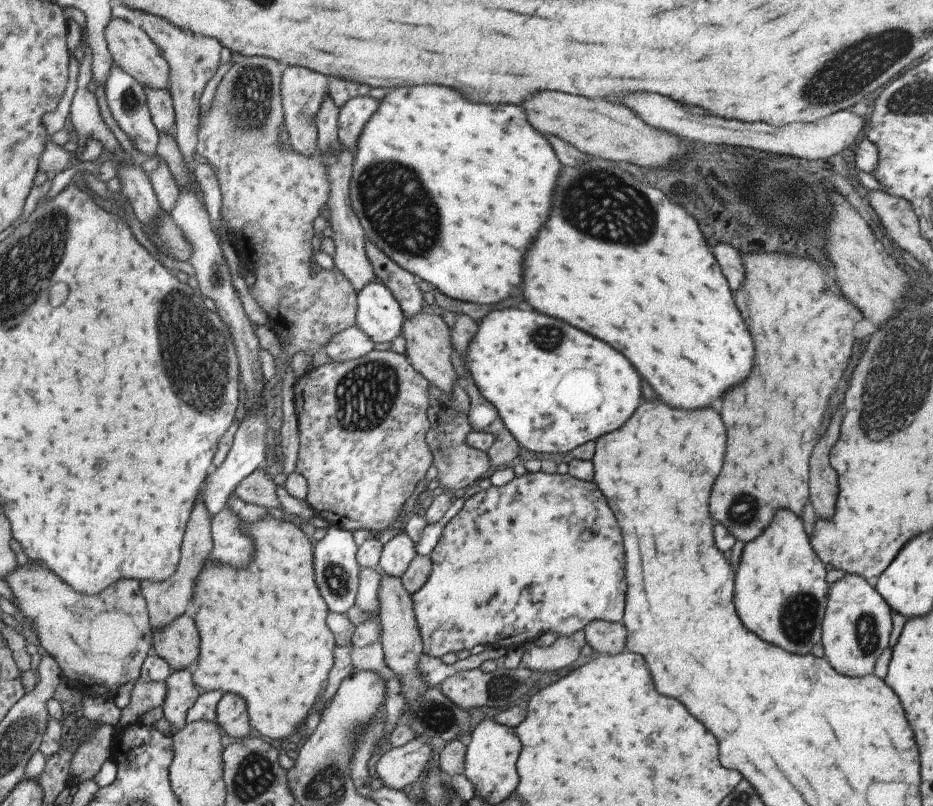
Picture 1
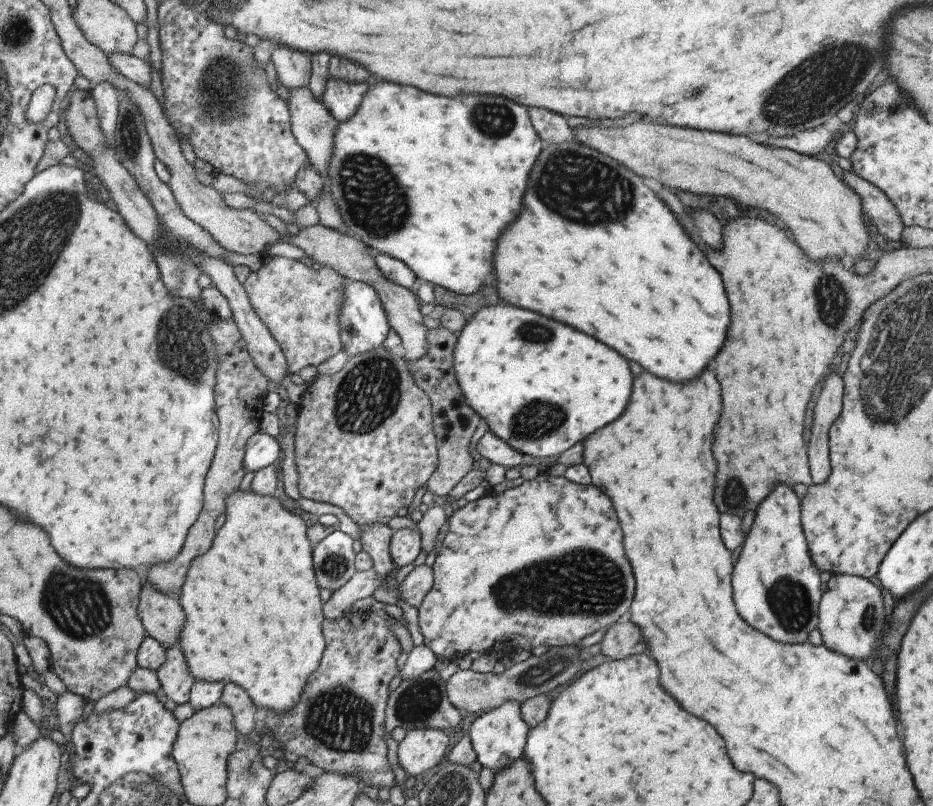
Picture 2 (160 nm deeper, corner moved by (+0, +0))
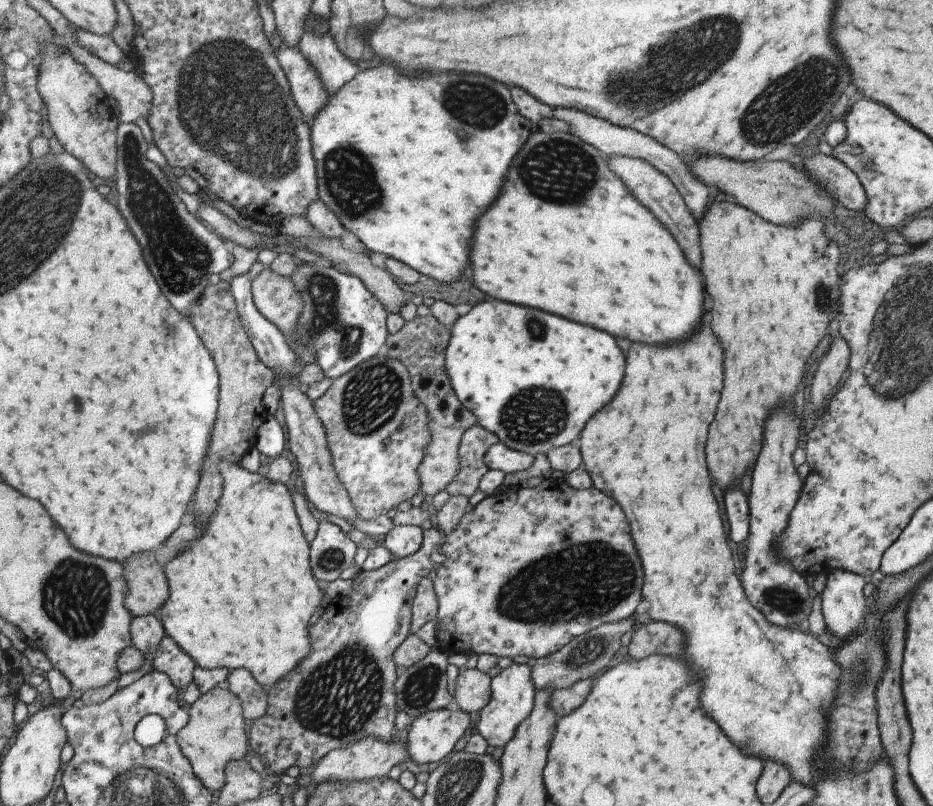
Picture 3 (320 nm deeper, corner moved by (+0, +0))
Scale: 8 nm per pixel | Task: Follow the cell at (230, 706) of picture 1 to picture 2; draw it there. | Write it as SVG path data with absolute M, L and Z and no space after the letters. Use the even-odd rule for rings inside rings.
M227 683L222 688L220 701L231 709L234 727L239 736L251 732L260 713L249 695L240 686Z

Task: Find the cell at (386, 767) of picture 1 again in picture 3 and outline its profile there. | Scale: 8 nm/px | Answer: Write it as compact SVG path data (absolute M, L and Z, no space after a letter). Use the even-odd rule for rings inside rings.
M435 709L422 712L410 722L409 728L403 734L410 760L416 764L441 763L451 753L455 742L469 728L469 715L466 712L448 709Z

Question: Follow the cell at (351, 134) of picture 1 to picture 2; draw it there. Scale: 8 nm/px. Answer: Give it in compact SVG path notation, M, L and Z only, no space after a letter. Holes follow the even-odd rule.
M329 77L324 82L320 101L338 123L350 119L358 110L363 92L367 90L365 82L345 82L344 80Z

